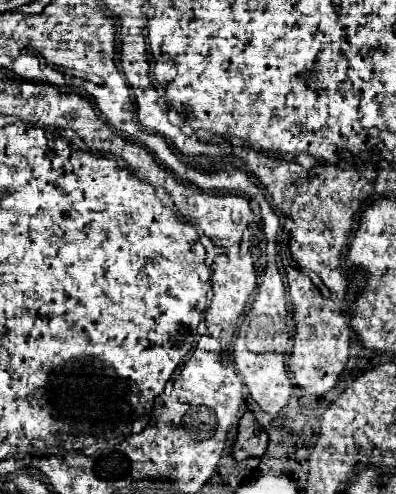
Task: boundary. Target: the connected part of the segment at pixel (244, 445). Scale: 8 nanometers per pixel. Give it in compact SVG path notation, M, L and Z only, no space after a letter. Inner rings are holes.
M244 412L238 424L238 438L232 454L236 460L246 460L250 456L262 456L268 448L268 434L256 422L254 412Z

